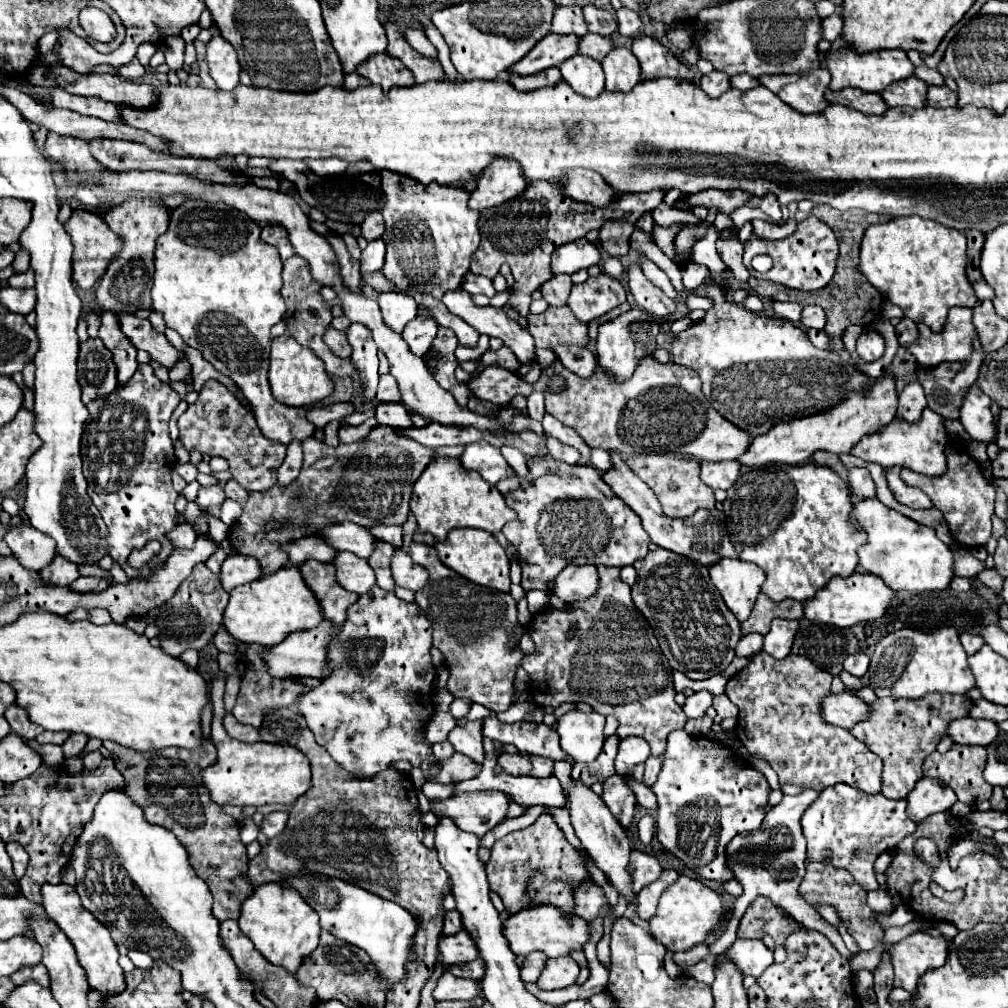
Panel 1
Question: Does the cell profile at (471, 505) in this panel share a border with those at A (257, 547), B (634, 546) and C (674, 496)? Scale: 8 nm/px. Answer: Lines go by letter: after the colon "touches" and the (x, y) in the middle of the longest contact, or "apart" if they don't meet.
A: touches (415, 482)
B: touches (512, 510)
C: apart

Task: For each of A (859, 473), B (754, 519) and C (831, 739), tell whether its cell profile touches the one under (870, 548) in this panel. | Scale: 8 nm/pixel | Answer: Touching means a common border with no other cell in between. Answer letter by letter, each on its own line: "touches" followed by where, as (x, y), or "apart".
A: touches (866, 498)
B: touches (859, 529)
C: apart

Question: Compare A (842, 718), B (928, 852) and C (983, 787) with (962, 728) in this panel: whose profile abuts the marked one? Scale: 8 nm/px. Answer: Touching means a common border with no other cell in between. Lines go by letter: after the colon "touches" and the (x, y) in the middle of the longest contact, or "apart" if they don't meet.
A: apart
B: apart
C: touches (970, 745)

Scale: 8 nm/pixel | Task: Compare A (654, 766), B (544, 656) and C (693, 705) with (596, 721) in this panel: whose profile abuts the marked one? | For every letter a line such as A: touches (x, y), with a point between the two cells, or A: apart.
A: apart
B: touches (600, 713)
C: apart

